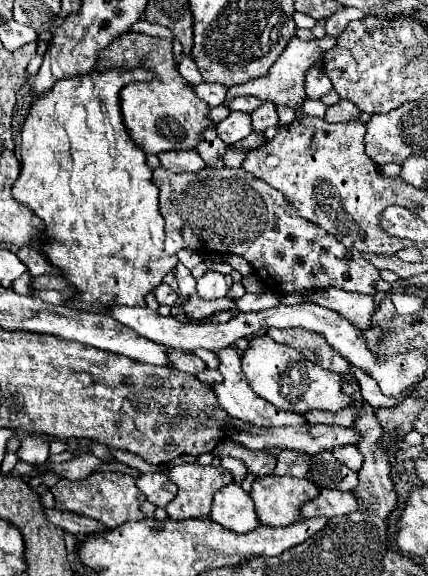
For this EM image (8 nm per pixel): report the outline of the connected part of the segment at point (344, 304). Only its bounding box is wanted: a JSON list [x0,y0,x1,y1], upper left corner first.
[280,288,376,328]

